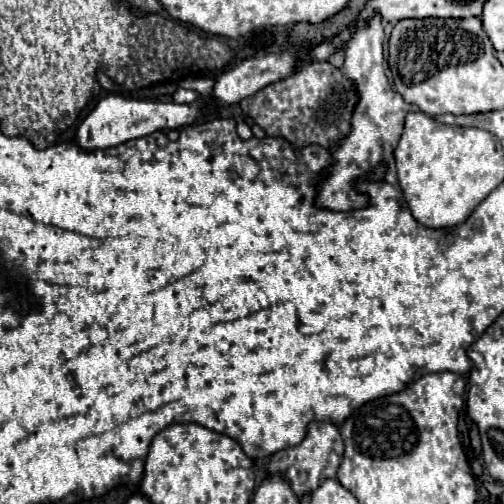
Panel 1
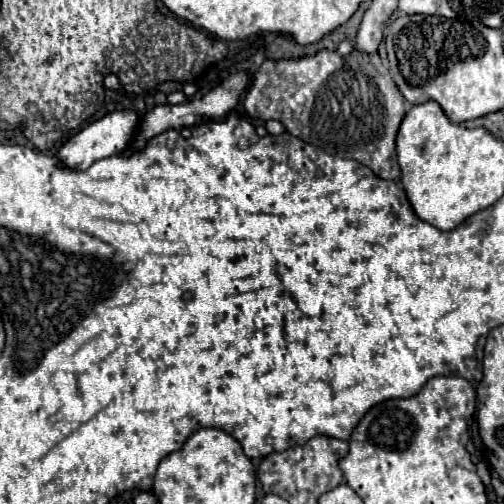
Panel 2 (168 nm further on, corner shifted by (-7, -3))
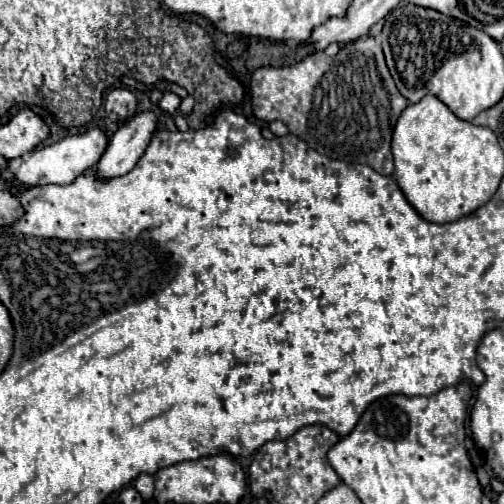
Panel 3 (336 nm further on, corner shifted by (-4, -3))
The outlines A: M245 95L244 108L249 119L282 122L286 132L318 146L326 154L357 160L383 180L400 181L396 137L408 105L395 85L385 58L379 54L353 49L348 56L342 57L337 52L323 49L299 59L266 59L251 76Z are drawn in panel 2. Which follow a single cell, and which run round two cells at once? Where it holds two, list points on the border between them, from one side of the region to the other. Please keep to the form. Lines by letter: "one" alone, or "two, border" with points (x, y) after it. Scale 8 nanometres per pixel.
A: one

